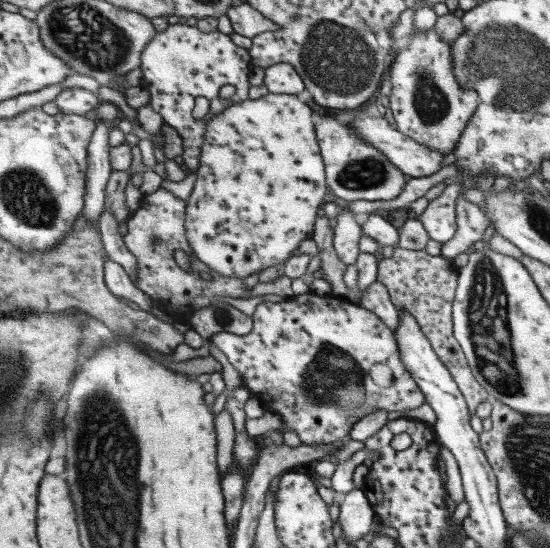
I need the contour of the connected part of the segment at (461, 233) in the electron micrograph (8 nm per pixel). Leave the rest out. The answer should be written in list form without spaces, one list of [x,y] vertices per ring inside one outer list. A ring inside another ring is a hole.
[[[464,196],[459,199],[459,229],[452,241],[441,246],[441,255],[454,258],[458,254],[469,253],[483,241],[486,230],[490,228],[487,215],[483,209],[476,204],[471,204],[464,200]]]

